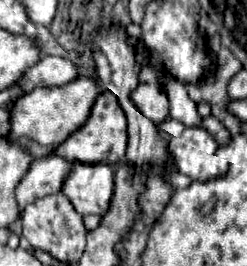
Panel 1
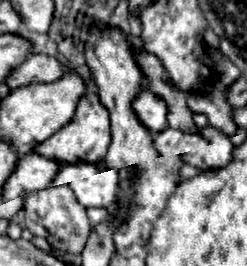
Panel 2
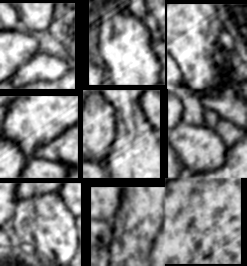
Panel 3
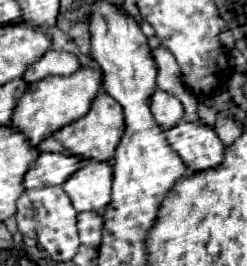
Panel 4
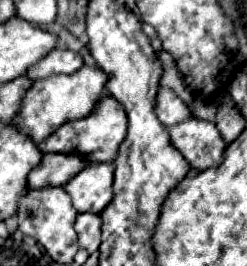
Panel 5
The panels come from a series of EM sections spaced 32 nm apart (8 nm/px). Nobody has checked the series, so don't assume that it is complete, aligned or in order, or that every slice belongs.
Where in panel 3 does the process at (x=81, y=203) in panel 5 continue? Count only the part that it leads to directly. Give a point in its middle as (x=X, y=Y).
(x=96, y=195)

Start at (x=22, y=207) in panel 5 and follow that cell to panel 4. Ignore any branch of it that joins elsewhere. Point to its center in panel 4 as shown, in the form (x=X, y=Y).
(x=45, y=214)

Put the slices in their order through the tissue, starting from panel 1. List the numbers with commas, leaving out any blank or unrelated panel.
1, 2, 3, 4, 5

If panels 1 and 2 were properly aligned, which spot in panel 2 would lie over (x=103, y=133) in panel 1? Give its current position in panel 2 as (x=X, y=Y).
(x=87, y=132)

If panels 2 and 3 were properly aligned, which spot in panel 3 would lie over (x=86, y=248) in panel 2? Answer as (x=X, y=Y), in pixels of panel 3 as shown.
(x=75, y=257)

